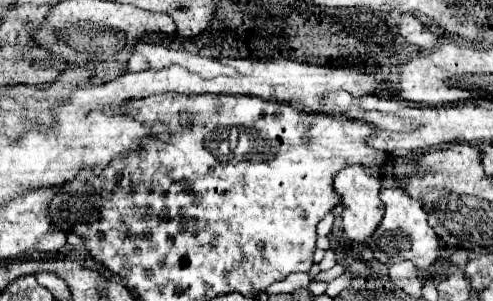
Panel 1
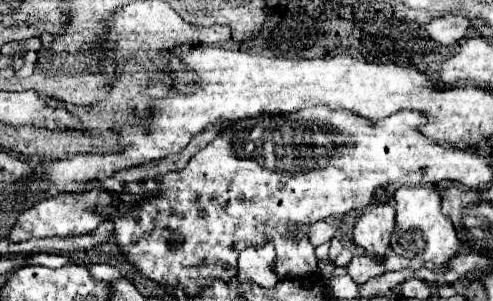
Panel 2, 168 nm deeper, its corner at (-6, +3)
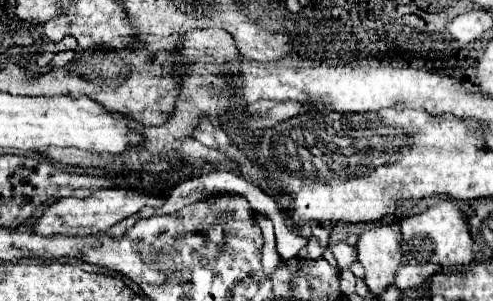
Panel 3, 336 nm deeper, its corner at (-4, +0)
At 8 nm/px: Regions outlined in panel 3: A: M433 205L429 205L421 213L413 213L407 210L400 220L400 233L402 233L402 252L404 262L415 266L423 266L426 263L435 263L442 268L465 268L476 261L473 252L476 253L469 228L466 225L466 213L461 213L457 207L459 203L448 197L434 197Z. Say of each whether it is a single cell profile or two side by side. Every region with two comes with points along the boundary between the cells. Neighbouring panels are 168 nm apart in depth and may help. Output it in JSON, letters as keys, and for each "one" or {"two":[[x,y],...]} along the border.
{"A":"one"}

